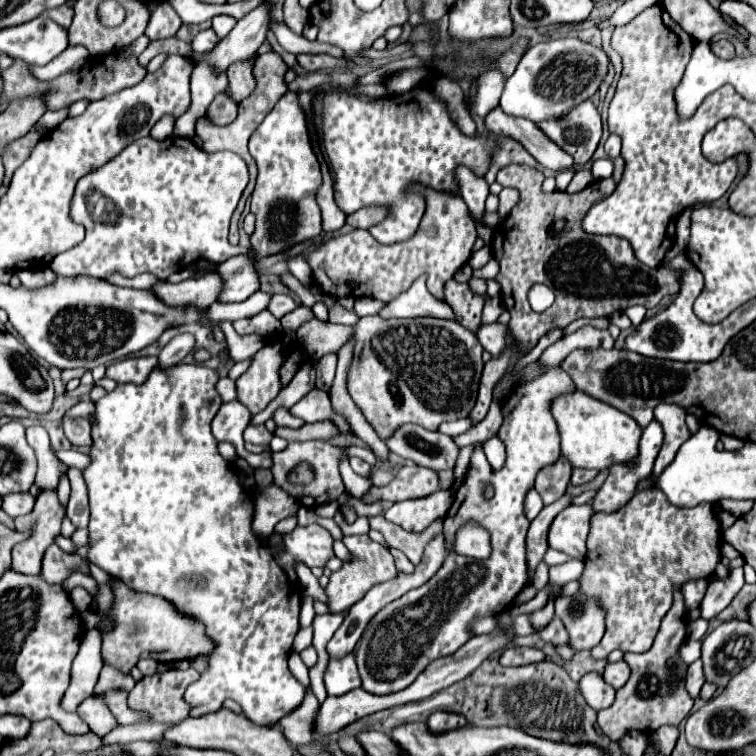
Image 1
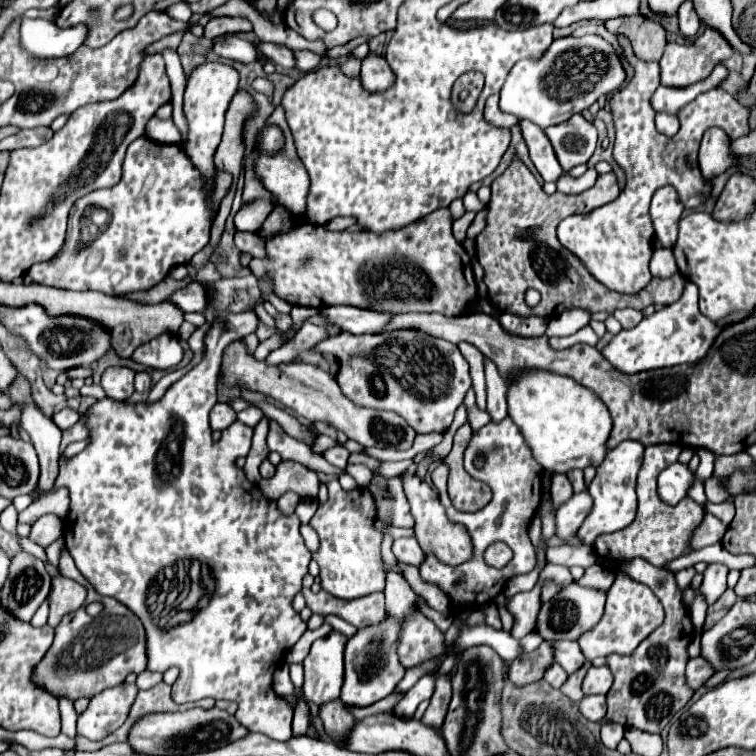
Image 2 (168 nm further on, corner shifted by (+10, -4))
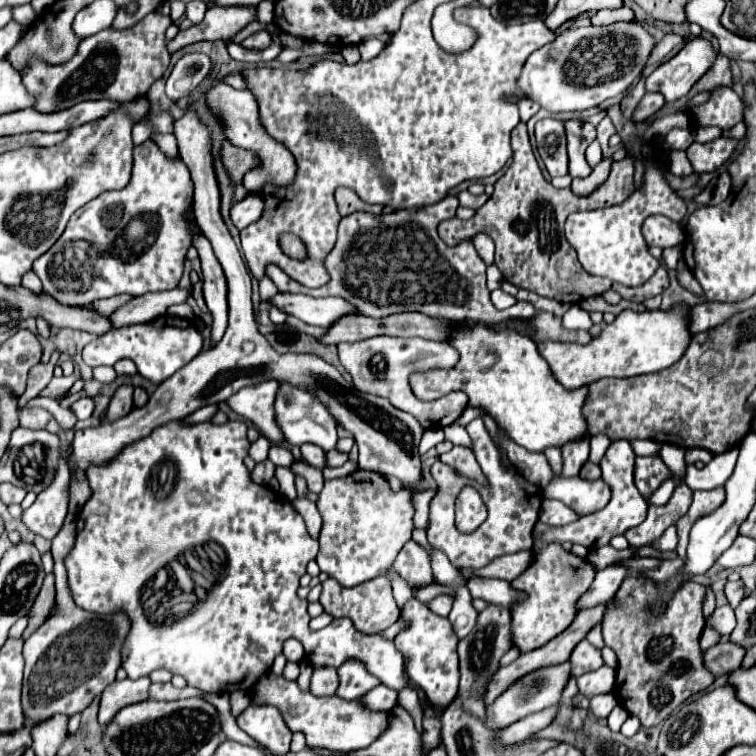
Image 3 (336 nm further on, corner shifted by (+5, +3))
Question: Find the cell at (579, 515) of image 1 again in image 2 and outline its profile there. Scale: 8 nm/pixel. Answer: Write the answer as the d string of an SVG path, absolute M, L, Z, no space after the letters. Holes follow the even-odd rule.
M587 490L573 494L567 502L563 502L557 508L557 536L567 540L569 544L581 544L577 540L573 540L577 528L583 524L583 520L587 518L587 514L593 508L593 498Z

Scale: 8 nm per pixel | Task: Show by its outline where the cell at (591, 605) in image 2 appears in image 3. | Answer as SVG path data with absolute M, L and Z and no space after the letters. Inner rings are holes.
M610 565L602 571L596 571L596 577L590 585L590 589L578 599L578 605L576 605L576 611L582 611L582 609L592 609L596 605L604 605L608 603L614 593L618 591L622 579L626 577L628 569L622 567L622 565Z

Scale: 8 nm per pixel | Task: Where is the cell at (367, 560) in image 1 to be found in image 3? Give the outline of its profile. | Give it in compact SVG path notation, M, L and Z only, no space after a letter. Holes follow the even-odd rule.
M354 471L352 475L330 479L324 483L324 489L320 491L320 497L316 501L318 511L322 515L322 531L320 531L320 553L316 557L316 563L324 573L328 573L332 579L336 579L344 587L354 587L364 581L370 581L378 575L386 575L388 567L394 563L398 551L402 545L410 539L414 523L414 507L410 503L410 489L402 489L398 493L390 491L386 479L374 471Z

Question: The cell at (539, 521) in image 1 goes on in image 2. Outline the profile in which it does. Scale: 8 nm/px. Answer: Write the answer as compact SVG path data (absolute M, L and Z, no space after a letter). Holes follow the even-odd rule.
M555 474L553 484L551 484L551 498L553 498L555 508L557 508L557 504L563 504L565 500L569 500L571 494L573 494L573 490L571 490L571 482L569 482L567 474Z

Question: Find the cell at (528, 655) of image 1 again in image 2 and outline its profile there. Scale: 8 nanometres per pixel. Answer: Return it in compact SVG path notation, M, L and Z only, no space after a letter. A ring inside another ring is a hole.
M541 642L537 650L529 654L521 654L511 662L509 680L517 688L539 682L551 664L553 664L553 646L549 642Z

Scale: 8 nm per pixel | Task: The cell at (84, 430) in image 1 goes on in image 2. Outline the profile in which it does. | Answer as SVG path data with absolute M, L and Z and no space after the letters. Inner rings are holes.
M63 408L63 410L59 410L59 412L55 412L55 416L53 416L53 422L61 428L61 430L69 430L77 420L79 420L79 412L77 410L73 410L73 408Z

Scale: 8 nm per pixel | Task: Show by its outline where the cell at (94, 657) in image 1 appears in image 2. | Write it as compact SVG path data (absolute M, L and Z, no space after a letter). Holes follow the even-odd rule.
M59 700L61 702L61 722L63 728L61 732L67 734L69 738L75 738L75 722L77 722L77 712L73 708L71 700Z

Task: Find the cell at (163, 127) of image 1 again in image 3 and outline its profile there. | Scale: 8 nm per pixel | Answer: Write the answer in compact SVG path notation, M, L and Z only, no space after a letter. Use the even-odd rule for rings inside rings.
M204 53L184 55L172 69L166 81L166 95L172 101L178 101L182 95L188 95L210 71L210 59Z

